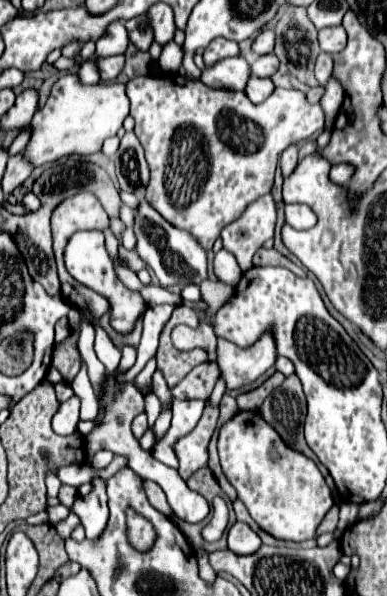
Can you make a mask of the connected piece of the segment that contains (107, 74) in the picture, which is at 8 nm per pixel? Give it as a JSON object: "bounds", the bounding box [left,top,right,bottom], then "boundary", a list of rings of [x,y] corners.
{"bounds":[97,55,125,81],"boundary":[[[113,55],[113,57],[97,59],[97,71],[99,71],[101,81],[113,81],[121,73],[123,63],[125,63],[123,55]]]}

